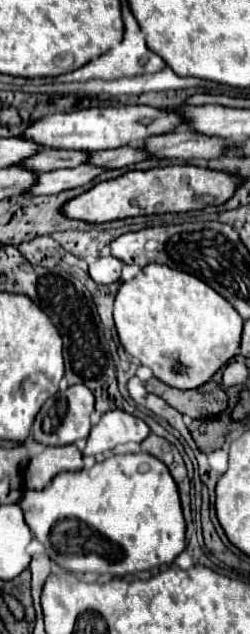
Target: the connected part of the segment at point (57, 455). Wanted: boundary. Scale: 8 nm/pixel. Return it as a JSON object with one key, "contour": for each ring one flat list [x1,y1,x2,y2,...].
{"contour":[[74,444,58,446,53,450,46,448,36,454,26,472,26,488,28,490,44,490,52,478,60,472,82,470,82,452]]}

